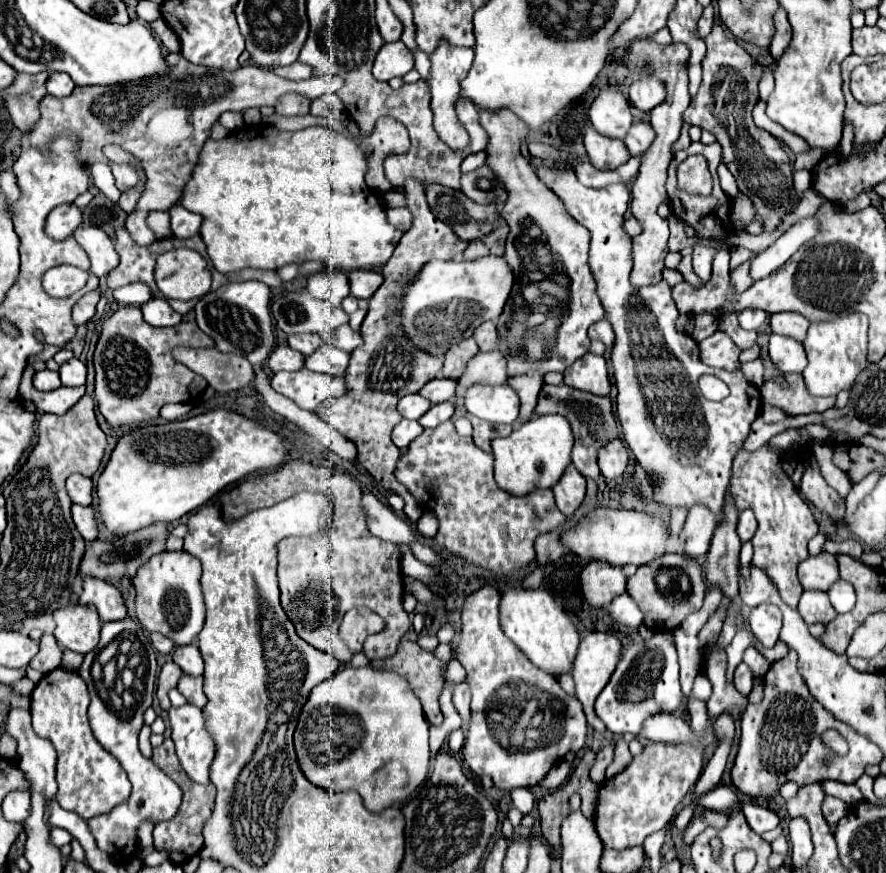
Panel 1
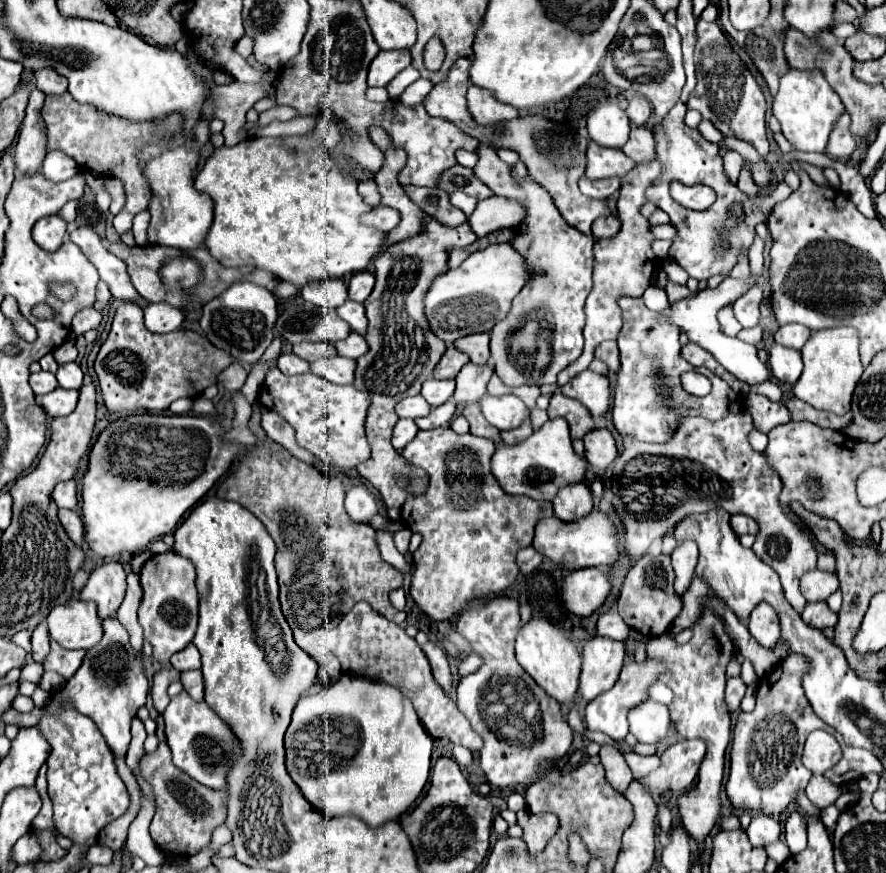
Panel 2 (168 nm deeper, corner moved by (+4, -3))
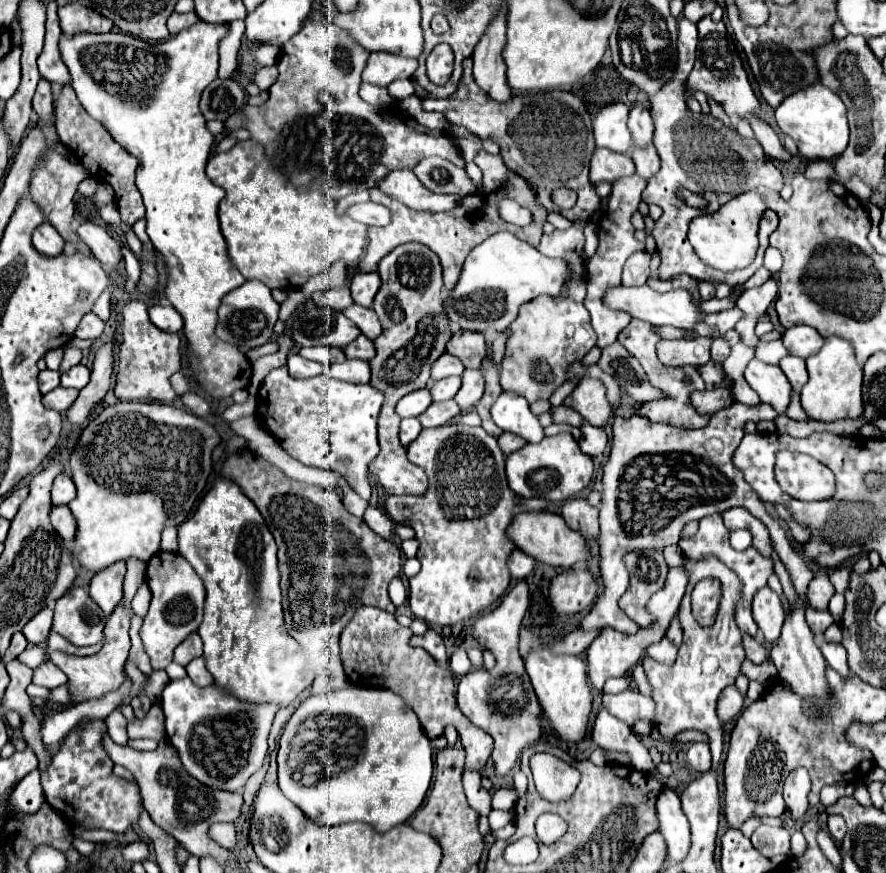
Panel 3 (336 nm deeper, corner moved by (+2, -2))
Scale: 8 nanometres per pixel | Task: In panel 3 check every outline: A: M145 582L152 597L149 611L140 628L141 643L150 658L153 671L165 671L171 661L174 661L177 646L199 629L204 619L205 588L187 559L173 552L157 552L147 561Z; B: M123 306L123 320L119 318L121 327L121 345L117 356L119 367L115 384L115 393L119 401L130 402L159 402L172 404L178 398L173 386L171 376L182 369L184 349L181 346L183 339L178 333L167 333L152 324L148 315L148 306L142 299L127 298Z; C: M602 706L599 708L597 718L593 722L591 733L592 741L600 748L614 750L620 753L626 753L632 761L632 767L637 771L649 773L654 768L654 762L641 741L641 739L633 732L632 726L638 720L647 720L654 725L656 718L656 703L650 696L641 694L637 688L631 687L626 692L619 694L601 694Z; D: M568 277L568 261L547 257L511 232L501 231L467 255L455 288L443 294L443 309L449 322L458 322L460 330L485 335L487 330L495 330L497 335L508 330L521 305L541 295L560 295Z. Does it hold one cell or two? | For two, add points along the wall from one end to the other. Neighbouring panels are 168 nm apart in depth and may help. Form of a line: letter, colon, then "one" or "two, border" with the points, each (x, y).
A: one
B: one
C: two, border (602, 706), (617, 717), (631, 727)
D: one

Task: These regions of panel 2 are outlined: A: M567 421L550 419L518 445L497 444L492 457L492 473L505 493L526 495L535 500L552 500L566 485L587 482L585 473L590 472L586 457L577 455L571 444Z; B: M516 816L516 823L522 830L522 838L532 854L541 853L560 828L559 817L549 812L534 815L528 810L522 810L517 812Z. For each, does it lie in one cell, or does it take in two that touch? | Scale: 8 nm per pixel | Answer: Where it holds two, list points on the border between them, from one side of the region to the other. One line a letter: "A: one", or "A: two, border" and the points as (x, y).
A: one
B: one

